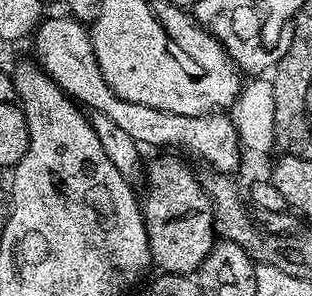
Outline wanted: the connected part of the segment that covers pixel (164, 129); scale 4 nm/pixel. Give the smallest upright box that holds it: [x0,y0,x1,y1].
[33,18,241,175]

